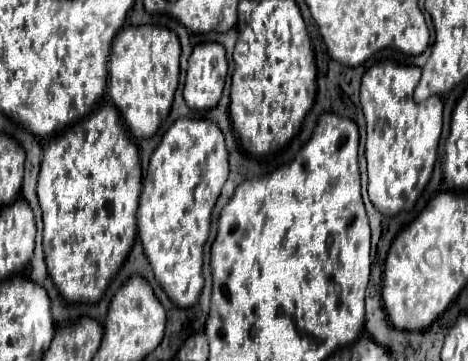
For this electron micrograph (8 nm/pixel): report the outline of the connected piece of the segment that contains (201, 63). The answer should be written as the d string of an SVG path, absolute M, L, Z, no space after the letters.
M201 43L189 57L185 103L191 109L211 109L217 105L227 79L227 55L221 43Z

